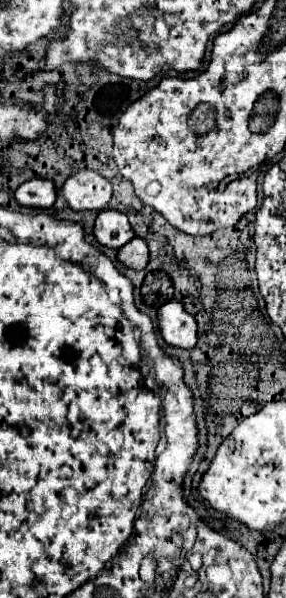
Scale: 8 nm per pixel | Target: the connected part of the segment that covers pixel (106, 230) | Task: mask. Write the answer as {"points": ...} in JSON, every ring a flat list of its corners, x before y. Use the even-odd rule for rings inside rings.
{"points":[[105,209,97,215,93,233,101,245,111,247,111,249,119,249,135,237,127,221,127,215,121,211,113,211,113,209]]}

